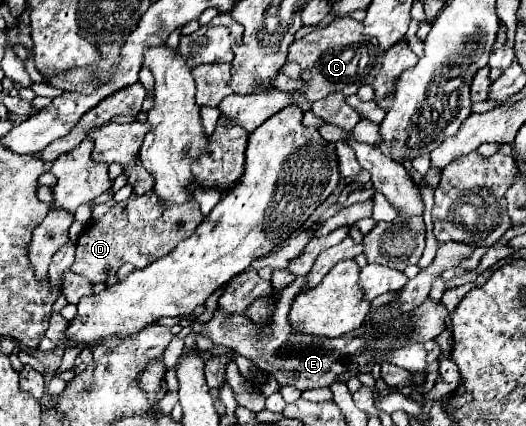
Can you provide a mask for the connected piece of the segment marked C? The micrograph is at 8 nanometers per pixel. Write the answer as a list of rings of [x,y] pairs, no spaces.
[[[343,17],[343,19],[335,19],[325,27],[313,29],[305,37],[295,39],[289,45],[287,63],[293,61],[301,67],[301,71],[309,69],[311,73],[307,79],[299,77],[303,81],[303,87],[299,89],[299,93],[305,95],[307,101],[313,103],[335,91],[341,91],[345,97],[355,95],[361,85],[369,83],[377,75],[377,69],[381,69],[383,51],[379,49],[377,39],[365,37],[361,31],[363,31],[363,25],[359,21],[351,17]]]

